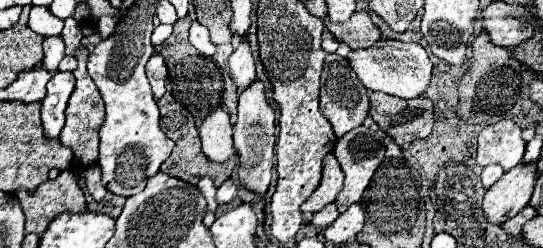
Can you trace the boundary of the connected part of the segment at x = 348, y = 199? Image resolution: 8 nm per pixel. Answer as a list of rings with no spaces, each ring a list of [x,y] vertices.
[[[366,126],[354,128],[352,132],[344,134],[344,136],[336,142],[334,154],[336,154],[336,158],[338,158],[338,164],[340,164],[342,172],[344,172],[344,188],[340,190],[340,194],[338,194],[336,202],[334,202],[340,212],[346,212],[348,206],[360,202],[360,198],[362,198],[366,186],[370,184],[370,178],[374,176],[376,168],[378,168],[380,162],[384,160],[384,150],[386,150],[386,148],[384,148],[384,134],[382,134],[382,132],[374,132],[374,130],[366,128]]]

